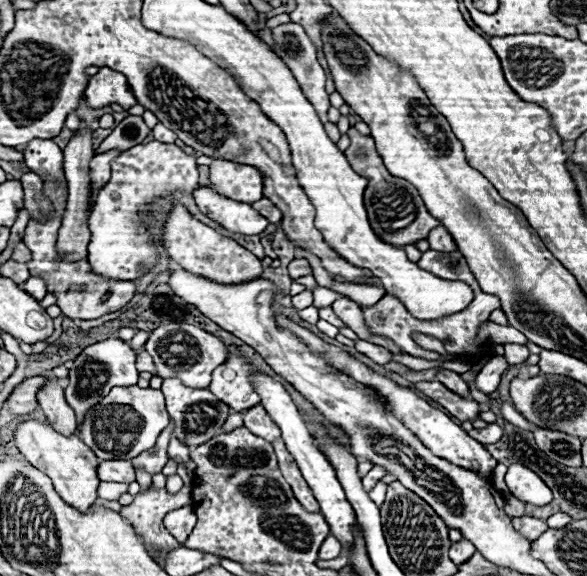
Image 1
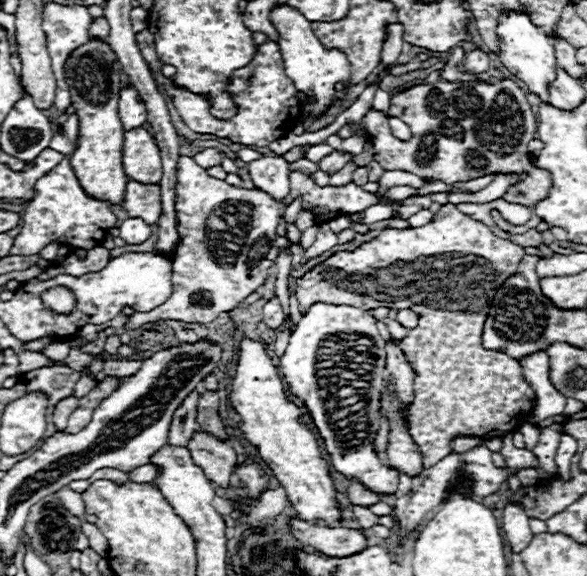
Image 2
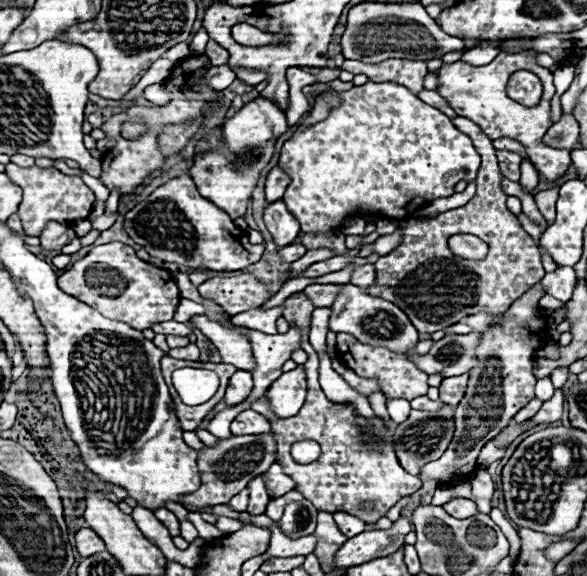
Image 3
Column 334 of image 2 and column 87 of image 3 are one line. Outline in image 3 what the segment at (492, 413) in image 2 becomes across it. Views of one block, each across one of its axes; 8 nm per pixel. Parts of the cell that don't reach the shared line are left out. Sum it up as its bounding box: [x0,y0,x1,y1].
[58,242,180,330]

